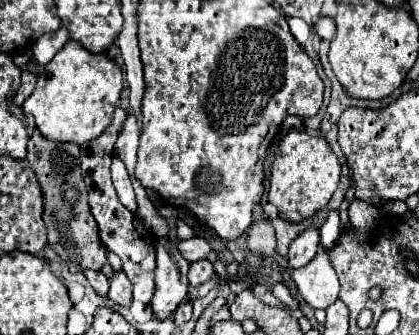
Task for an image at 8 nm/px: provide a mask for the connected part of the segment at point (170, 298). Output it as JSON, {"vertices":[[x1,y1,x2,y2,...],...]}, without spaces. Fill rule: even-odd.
{"vertices":[[157,247,155,293,149,307,157,319,169,319,175,309,187,299,189,263,175,247]]}

